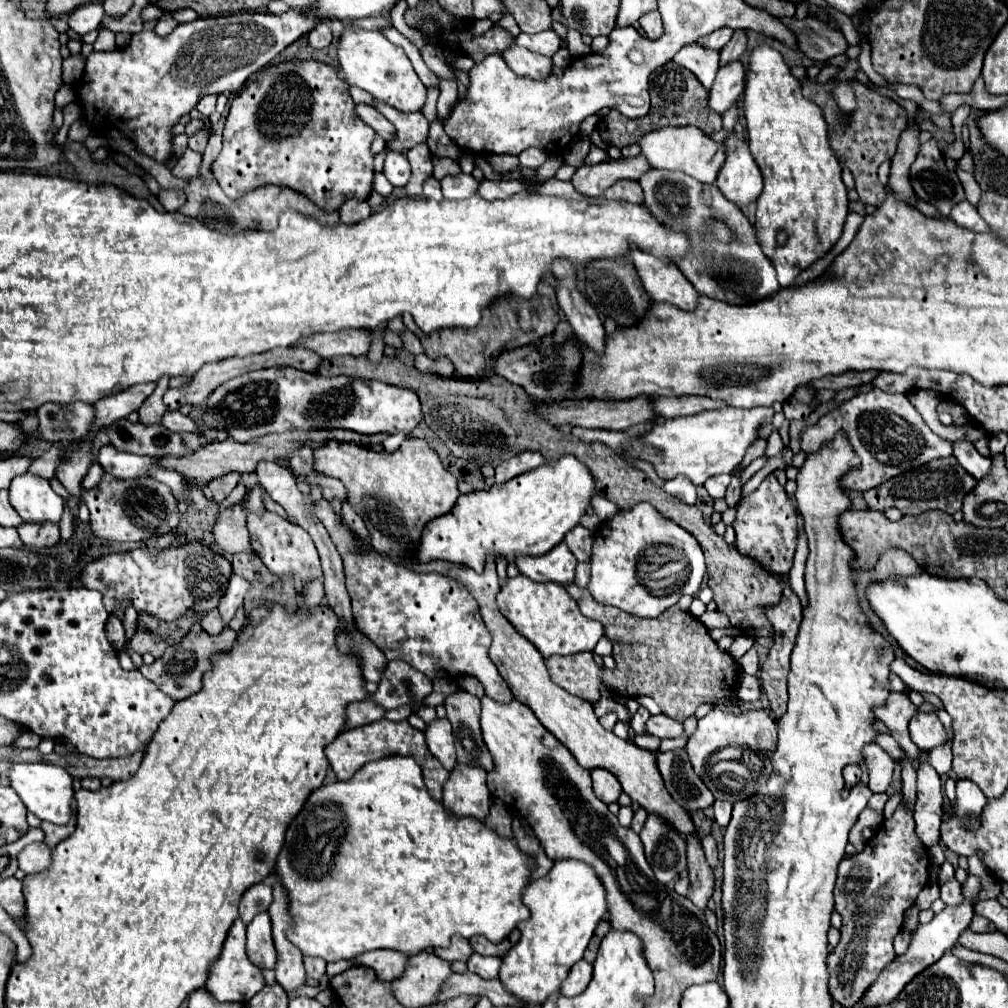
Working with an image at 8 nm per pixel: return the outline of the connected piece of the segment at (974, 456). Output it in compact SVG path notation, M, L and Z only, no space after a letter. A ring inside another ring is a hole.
M955 442L955 458L977 480L991 472L991 458L983 458L975 446L971 446L971 442Z

